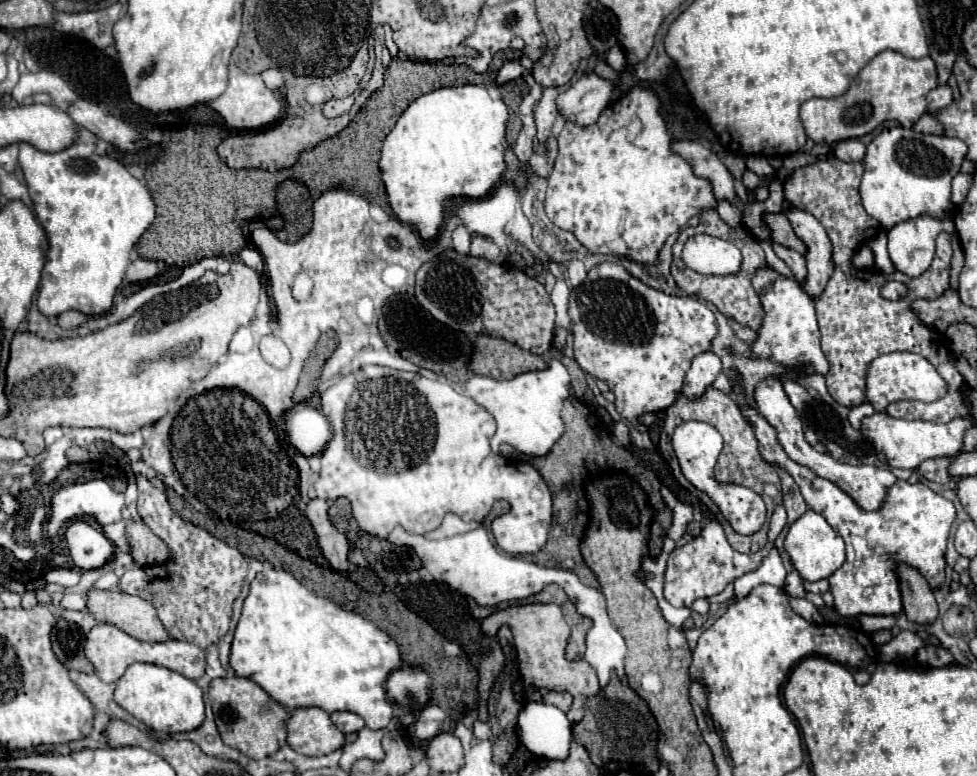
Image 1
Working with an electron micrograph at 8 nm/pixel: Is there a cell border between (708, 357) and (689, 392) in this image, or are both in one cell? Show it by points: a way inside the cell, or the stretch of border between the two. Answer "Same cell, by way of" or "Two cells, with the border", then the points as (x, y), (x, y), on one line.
Same cell, by way of (703, 379)

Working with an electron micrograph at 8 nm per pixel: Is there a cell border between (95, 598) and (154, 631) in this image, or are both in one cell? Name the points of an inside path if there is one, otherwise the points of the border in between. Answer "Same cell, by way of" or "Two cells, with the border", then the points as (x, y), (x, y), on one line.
Same cell, by way of (145, 619)

